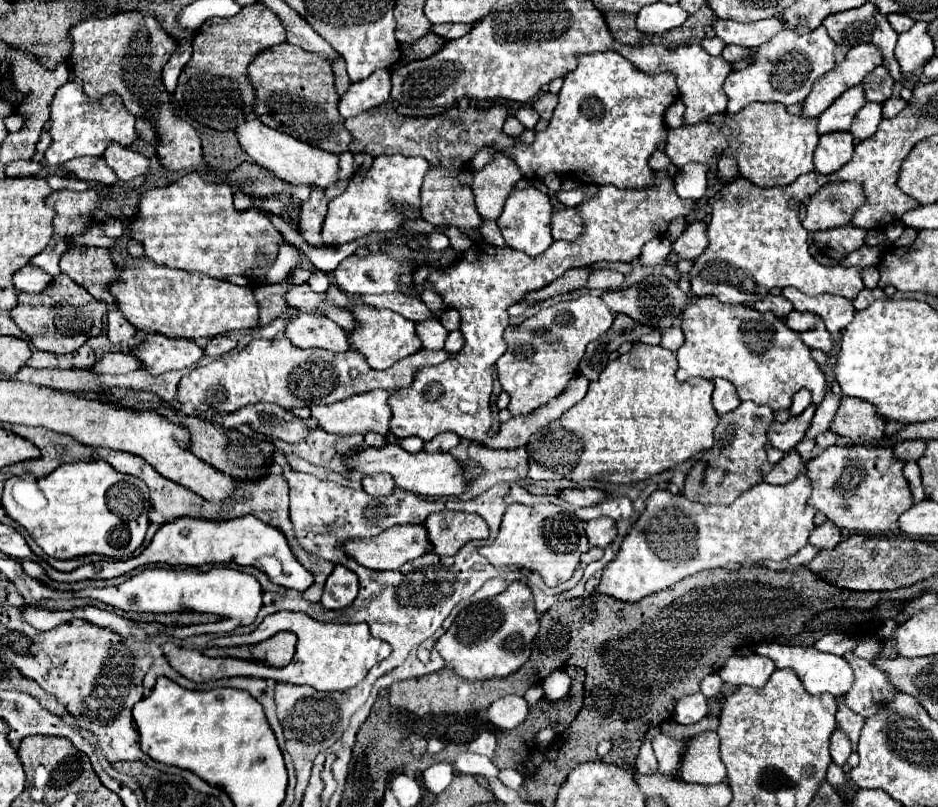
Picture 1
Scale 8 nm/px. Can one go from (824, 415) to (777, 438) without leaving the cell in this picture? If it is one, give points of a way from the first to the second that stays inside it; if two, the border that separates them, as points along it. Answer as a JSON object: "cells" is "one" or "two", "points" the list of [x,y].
{"cells":"two","points":[[804,438],[804,435],[806,434],[806,431],[808,430],[808,427],[811,425],[812,419],[814,418],[817,406]]}

